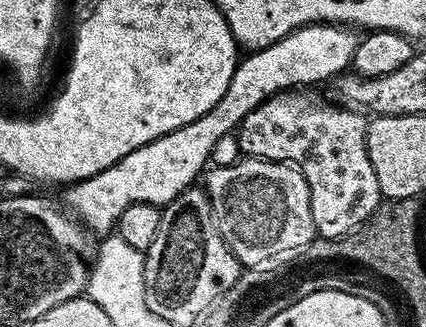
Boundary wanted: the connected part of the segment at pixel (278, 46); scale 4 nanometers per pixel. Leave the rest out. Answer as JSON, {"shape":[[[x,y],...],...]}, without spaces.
{"shape":[[[303,25],[269,47],[248,52],[247,58],[236,64],[233,79],[229,79],[229,87],[225,87],[225,95],[221,95],[221,99],[213,103],[205,115],[193,119],[193,123],[185,123],[185,127],[177,131],[169,131],[153,139],[148,145],[137,147],[137,151],[125,155],[105,171],[86,177],[84,181],[68,184],[64,188],[67,190],[63,193],[62,204],[92,234],[98,235],[110,234],[118,226],[121,211],[125,211],[125,207],[133,207],[133,203],[168,205],[177,199],[177,195],[192,188],[198,177],[200,180],[201,174],[208,168],[217,139],[221,139],[221,135],[235,133],[245,115],[249,115],[249,111],[256,109],[262,101],[268,101],[280,91],[319,87],[315,85],[322,81],[330,82],[348,72],[361,40],[360,34],[355,33],[358,32],[346,25]]]}

